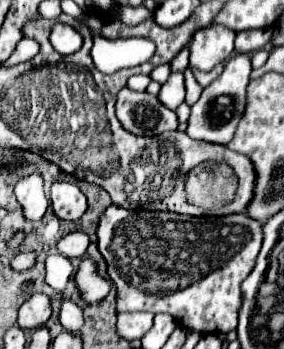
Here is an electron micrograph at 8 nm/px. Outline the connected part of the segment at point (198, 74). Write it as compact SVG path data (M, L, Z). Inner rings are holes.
M223 64L215 66L211 72L201 72L201 70L195 70L195 68L191 68L191 70L193 70L193 74L195 74L195 80L197 80L201 86L207 86L207 84L211 84L211 82L221 74Z

